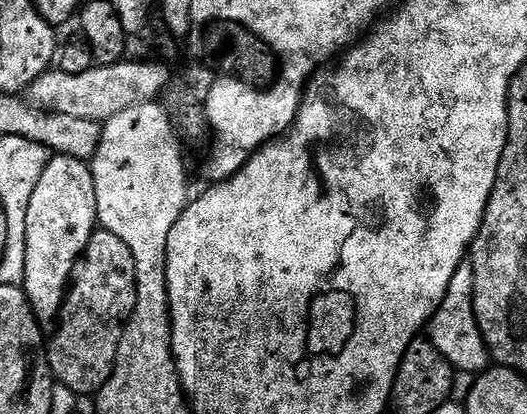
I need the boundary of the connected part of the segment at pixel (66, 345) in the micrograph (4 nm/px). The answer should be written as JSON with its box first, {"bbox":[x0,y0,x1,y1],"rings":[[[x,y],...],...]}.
{"bbox":[47,228,136,394],"rings":[[[97,228],[86,251],[76,260],[56,334],[47,346],[53,378],[72,393],[99,394],[116,365],[124,328],[136,310],[136,264],[132,249],[110,231]]]}

